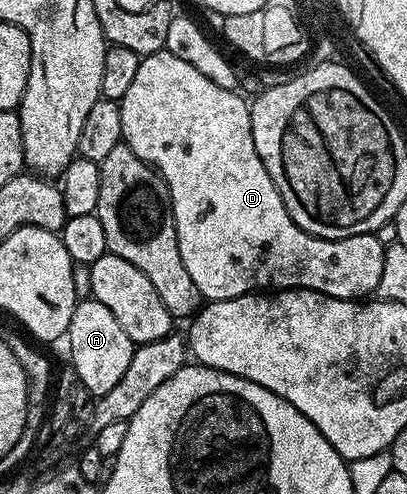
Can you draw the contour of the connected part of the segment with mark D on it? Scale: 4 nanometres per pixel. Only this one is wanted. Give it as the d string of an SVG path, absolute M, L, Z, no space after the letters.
M166 49L158 50L155 54L148 54L142 58L140 68L136 68L136 76L132 79L132 85L128 87L128 92L124 92L124 96L120 100L122 107L120 120L122 121L122 136L125 145L129 146L130 151L136 156L140 156L140 160L144 160L149 166L154 167L166 181L172 212L174 213L176 236L180 244L180 260L184 260L184 268L188 268L188 276L192 276L192 284L196 284L196 288L200 288L206 302L232 300L236 296L269 290L274 292L280 290L315 290L333 298L351 300L362 300L373 295L380 284L380 272L384 272L386 247L382 246L375 233L357 234L351 238L317 238L315 234L304 232L304 228L295 224L276 188L276 184L272 180L272 176L268 176L268 172L256 152L256 144L252 140L250 106L245 100L247 101L241 93L228 88L220 88L220 84L212 84L212 80L208 80L208 76L196 72L196 68L192 68L192 64L180 60L180 56L172 56L172 52L168 52Z

